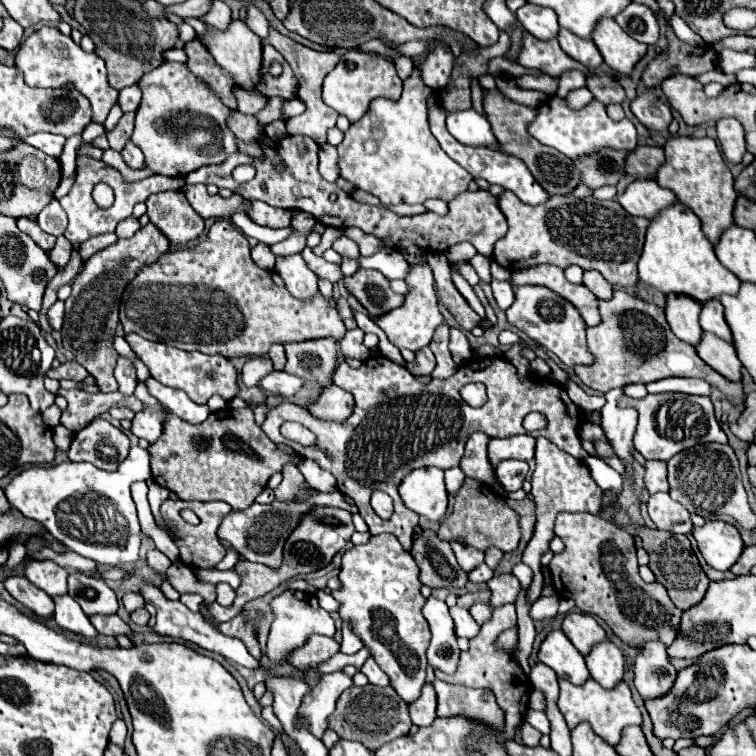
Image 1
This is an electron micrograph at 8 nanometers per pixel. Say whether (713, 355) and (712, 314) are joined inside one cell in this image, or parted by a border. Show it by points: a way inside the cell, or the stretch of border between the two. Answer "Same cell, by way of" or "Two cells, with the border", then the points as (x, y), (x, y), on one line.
Two cells, with the border (704, 332), (712, 332), (713, 334), (715, 334), (715, 336), (721, 338), (721, 340), (725, 340), (725, 342), (730, 342), (731, 344), (734, 344)

